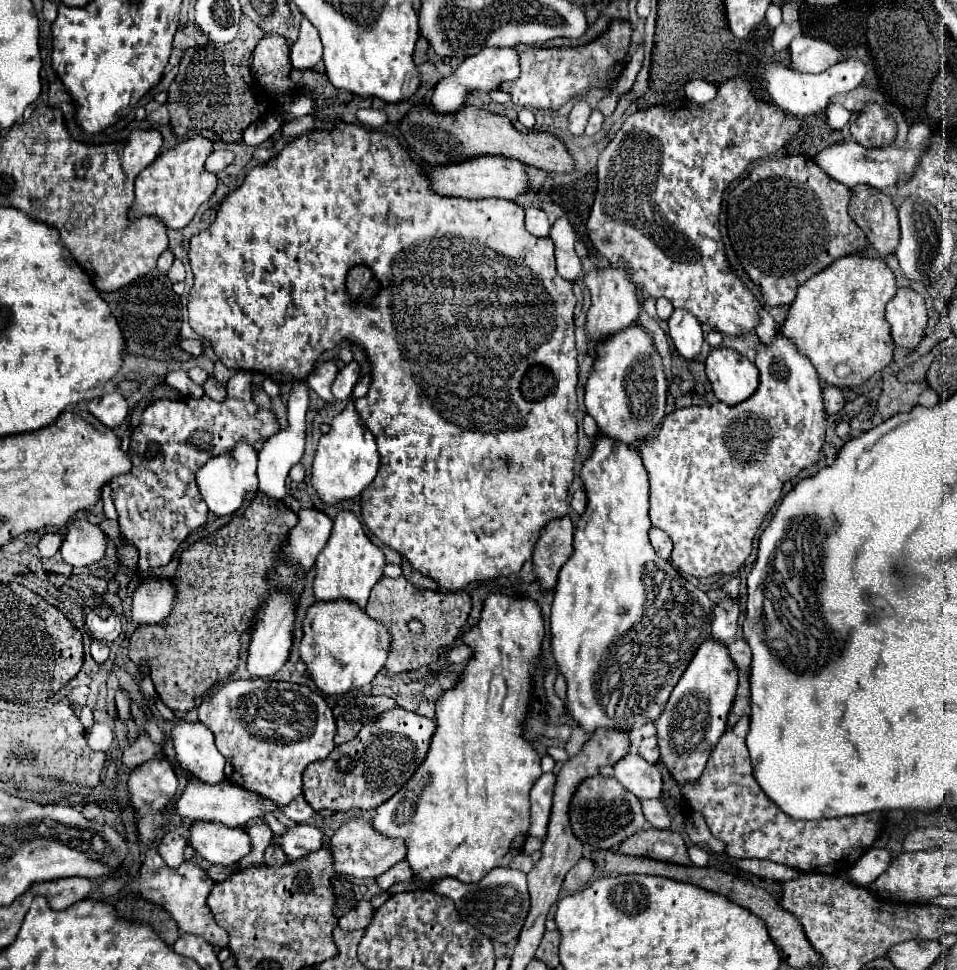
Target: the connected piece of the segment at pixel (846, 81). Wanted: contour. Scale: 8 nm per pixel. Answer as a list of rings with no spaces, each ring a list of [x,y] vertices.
[[[848,59],[848,61],[840,61],[840,63],[832,65],[830,69],[822,71],[822,73],[812,75],[812,73],[794,73],[794,71],[786,69],[784,65],[770,63],[764,67],[762,77],[766,81],[770,99],[780,109],[784,109],[786,113],[792,113],[796,117],[806,117],[806,115],[814,115],[814,113],[826,109],[832,95],[848,93],[848,91],[856,89],[866,77],[866,65],[860,59]]]

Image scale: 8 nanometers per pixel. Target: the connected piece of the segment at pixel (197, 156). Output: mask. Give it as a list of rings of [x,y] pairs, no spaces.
[[[194,137],[158,155],[158,159],[152,165],[148,165],[136,179],[138,201],[134,201],[130,209],[130,219],[134,221],[138,217],[152,215],[158,217],[168,229],[186,227],[196,215],[198,207],[206,203],[216,191],[218,177],[204,169],[204,161],[210,153],[212,153],[212,141],[204,137]]]

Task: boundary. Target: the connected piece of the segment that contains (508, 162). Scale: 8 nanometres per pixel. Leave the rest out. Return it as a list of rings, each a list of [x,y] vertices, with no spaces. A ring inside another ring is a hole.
[[[488,155],[488,157],[478,157],[472,161],[464,161],[458,165],[442,165],[434,169],[426,169],[432,187],[440,195],[448,197],[462,197],[462,199],[508,199],[516,201],[520,195],[524,195],[530,189],[530,177],[526,173],[526,165],[516,161],[516,159],[506,159],[498,155]]]

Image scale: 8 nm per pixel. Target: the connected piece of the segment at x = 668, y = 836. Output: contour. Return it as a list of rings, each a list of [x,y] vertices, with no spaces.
[[[642,829],[640,833],[628,837],[622,845],[620,851],[624,855],[634,855],[634,857],[650,857],[658,861],[668,861],[668,863],[678,863],[678,865],[690,865],[688,853],[686,853],[686,843],[682,845],[682,835],[674,831],[658,831],[658,829]]]

